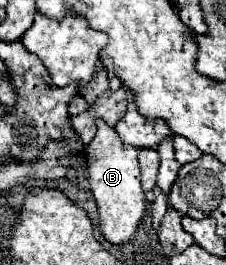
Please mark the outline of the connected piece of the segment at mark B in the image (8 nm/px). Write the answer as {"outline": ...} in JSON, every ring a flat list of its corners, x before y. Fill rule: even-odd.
{"outline":[[97,119,97,135,87,145,87,177,101,213,101,233,109,243,125,245,133,239,139,229,141,219,145,217,145,193,139,181,139,163,137,149,125,145,113,127,103,119]]}

